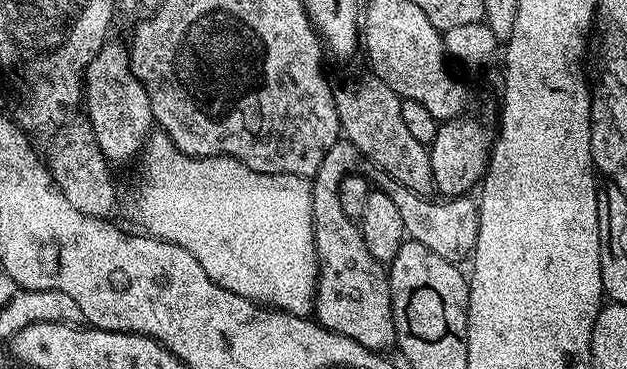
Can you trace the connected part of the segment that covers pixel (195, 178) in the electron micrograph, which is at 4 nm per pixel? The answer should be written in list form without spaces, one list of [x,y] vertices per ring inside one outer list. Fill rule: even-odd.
[[[155,133],[143,144],[141,160],[143,168],[139,171],[139,219],[143,222],[142,230],[152,237],[169,241],[173,245],[181,245],[185,253],[193,253],[193,257],[205,273],[221,289],[229,289],[229,293],[237,293],[237,297],[245,297],[253,304],[262,305],[277,311],[288,311],[291,315],[304,317],[312,314],[315,305],[315,282],[319,280],[319,262],[315,256],[315,242],[313,241],[313,197],[311,184],[301,175],[266,175],[257,173],[246,167],[241,161],[231,159],[227,155],[210,155],[204,159],[194,159],[191,155],[181,153],[177,145],[173,145],[166,133]]]

